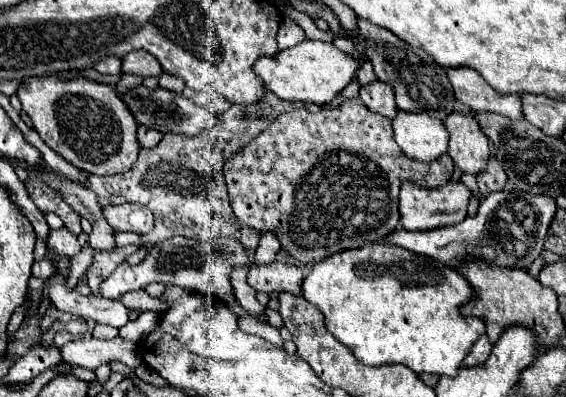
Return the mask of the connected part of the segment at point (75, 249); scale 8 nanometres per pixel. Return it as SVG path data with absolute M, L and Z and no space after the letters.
M60 228L60 230L52 230L50 232L50 248L56 250L58 254L64 254L64 256L76 256L80 252L80 244L78 244L78 238L74 234L70 234L68 230Z

